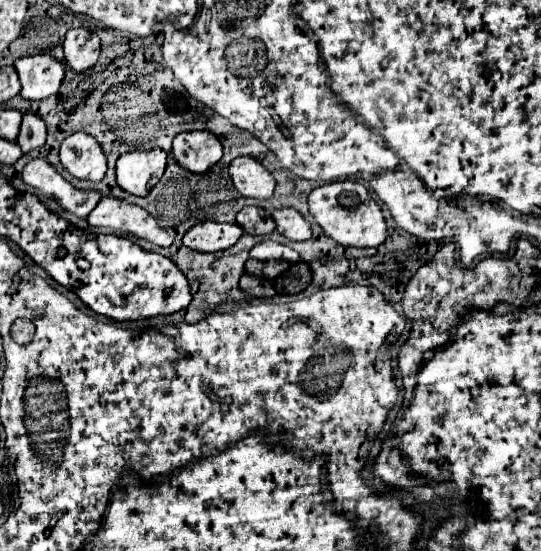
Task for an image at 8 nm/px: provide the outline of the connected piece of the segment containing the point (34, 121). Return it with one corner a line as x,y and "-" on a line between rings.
26,112
22,116
22,126
20,126
20,134
18,134
18,144
22,148
22,152
30,152
34,148
44,146
46,142
46,124
38,114

